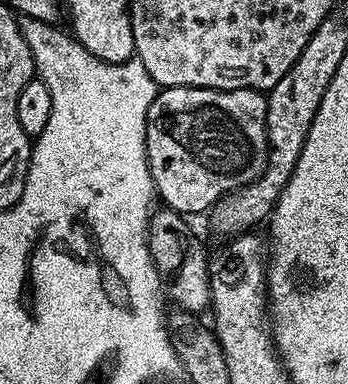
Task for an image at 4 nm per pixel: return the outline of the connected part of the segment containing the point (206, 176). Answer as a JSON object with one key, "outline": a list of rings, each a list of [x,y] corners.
{"outline":[[[166,88],[157,91],[146,122],[146,154],[156,196],[181,214],[207,213],[224,196],[255,182],[268,165],[267,109],[267,95],[252,88]]]}

